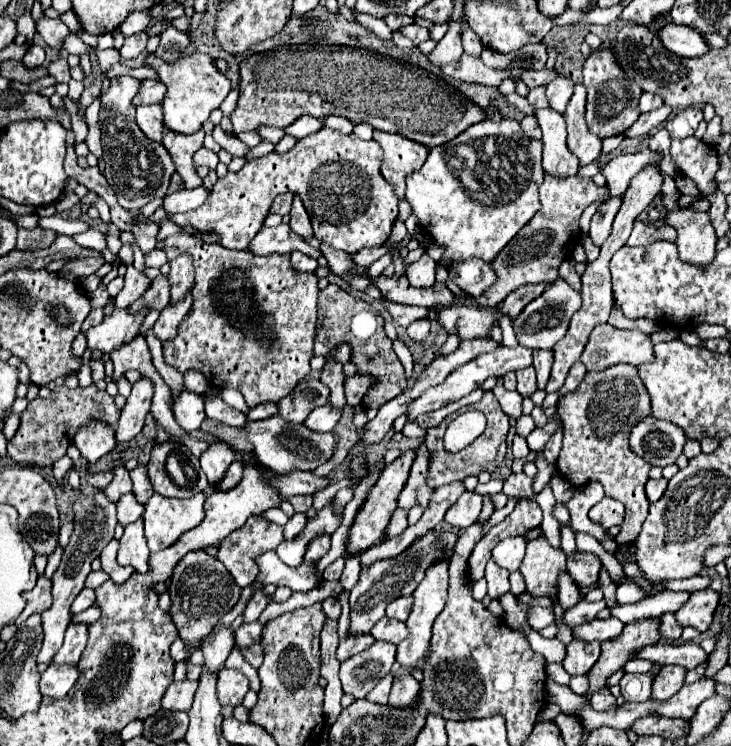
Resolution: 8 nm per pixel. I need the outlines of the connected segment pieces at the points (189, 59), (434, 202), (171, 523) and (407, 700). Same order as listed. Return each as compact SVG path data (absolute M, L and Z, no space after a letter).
M156 54L146 56L146 66L154 68L158 80L166 84L168 92L164 96L164 126L178 134L194 134L202 128L204 120L208 120L210 112L222 104L222 100L230 92L230 80L216 70L214 60L206 54L192 54L178 58L174 62L166 62Z
M502 118L498 122L482 120L480 124L464 130L452 142L432 148L424 166L408 176L406 200L410 202L414 216L418 216L420 224L432 236L432 240L438 244L446 244L446 254L438 264L450 266L466 258L482 258L486 262L492 262L494 256L540 210L538 186L544 180L544 170L540 162L542 140L528 138L522 132L520 124L512 118Z
M204 492L186 500L154 494L144 510L144 534L150 552L172 546L186 530L196 528L204 518L204 500Z
M402 674L398 678L394 678L392 682L392 692L390 692L390 706L396 708L406 708L412 706L418 698L420 692L420 682L412 678L412 674Z

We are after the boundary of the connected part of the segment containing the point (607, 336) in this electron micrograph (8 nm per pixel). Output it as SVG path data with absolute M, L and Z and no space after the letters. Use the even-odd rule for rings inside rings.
M600 324L592 330L580 360L588 370L604 370L614 364L640 366L654 360L652 348L650 336L640 330L620 330Z

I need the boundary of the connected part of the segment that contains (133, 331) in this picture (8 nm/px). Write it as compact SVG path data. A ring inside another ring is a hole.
M114 308L114 312L110 316L106 316L98 326L90 328L86 338L88 338L88 346L92 350L100 350L104 354L120 348L126 342L132 342L132 338L136 338L140 334L140 326L146 318L150 310L144 308L138 314L128 312L128 308L118 310Z

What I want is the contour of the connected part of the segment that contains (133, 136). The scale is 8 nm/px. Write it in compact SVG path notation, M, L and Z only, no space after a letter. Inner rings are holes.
M118 76L110 80L110 88L100 96L100 132L102 132L102 148L106 162L106 180L116 192L118 204L148 204L152 198L162 198L168 190L170 176L174 172L172 158L168 150L148 140L134 120L134 104L132 98L140 90L140 80L132 76Z

